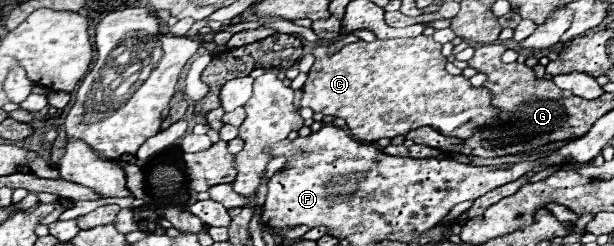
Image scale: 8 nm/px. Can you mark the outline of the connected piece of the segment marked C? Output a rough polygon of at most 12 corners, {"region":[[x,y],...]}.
{"region":[[428,35],[314,49],[302,107],[374,143],[470,139],[492,91]]}

